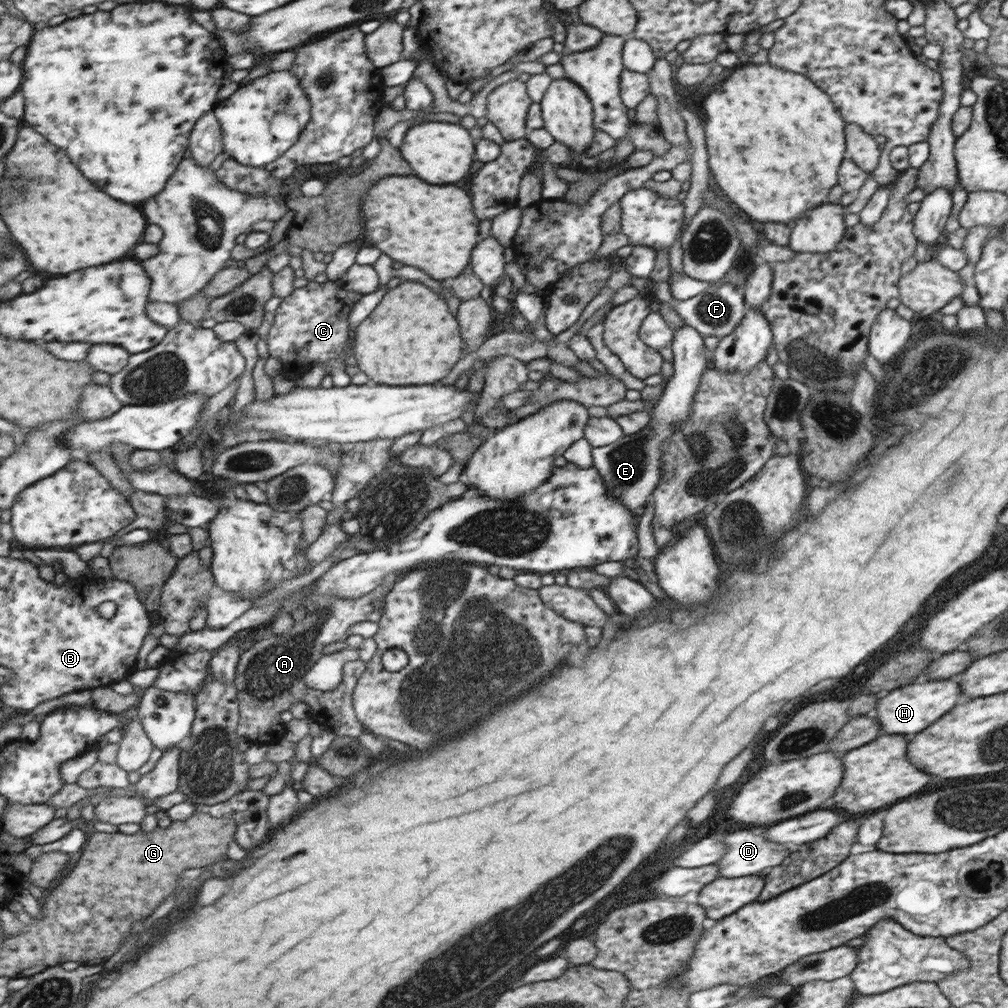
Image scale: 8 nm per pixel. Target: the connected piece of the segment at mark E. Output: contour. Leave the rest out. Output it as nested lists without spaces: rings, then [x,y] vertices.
[[[683,323],[679,328],[673,329],[673,340],[669,344],[673,355],[673,373],[665,383],[657,403],[649,405],[651,417],[649,417],[645,428],[637,430],[633,434],[623,435],[613,443],[592,448],[591,450],[592,466],[599,472],[600,478],[604,482],[604,491],[609,492],[611,498],[617,498],[633,517],[641,517],[645,510],[645,502],[651,497],[651,492],[655,491],[660,484],[662,480],[662,457],[664,456],[661,444],[673,434],[673,430],[679,424],[682,424],[683,420],[689,418],[693,394],[697,391],[701,372],[704,372],[705,368],[711,365],[711,357],[710,360],[707,360],[707,357],[705,357],[705,347],[701,339],[702,336],[695,332],[691,326],[687,326],[687,324]]]

